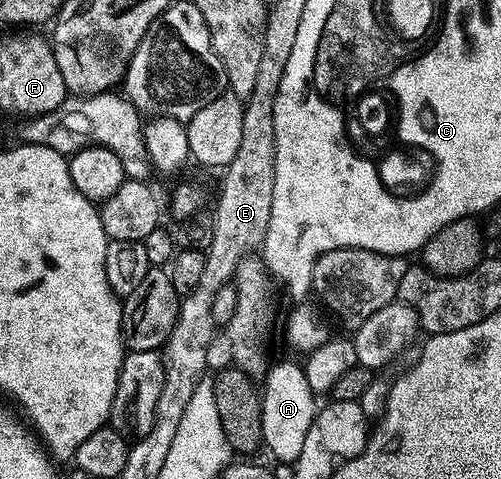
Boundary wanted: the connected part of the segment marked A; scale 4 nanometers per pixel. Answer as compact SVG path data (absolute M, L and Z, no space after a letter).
M302 365L275 366L268 369L263 386L261 384L261 428L263 429L263 446L272 454L276 463L294 463L304 447L306 433L313 424L317 411L317 396L305 380Z

